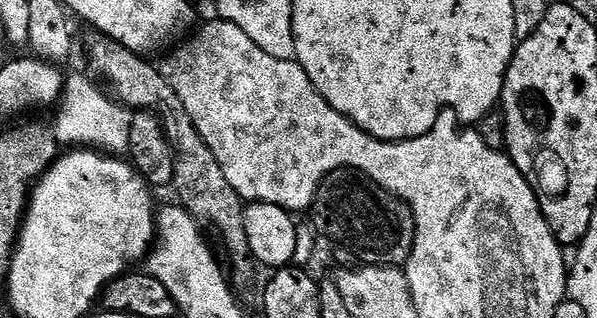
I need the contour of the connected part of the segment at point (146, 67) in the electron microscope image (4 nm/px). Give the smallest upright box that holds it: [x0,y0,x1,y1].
[87,34,253,282]

